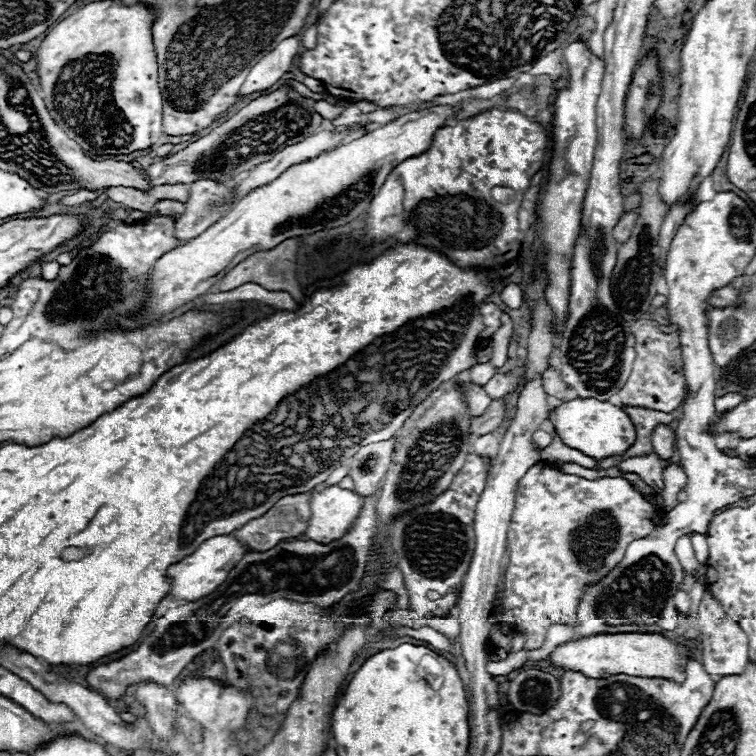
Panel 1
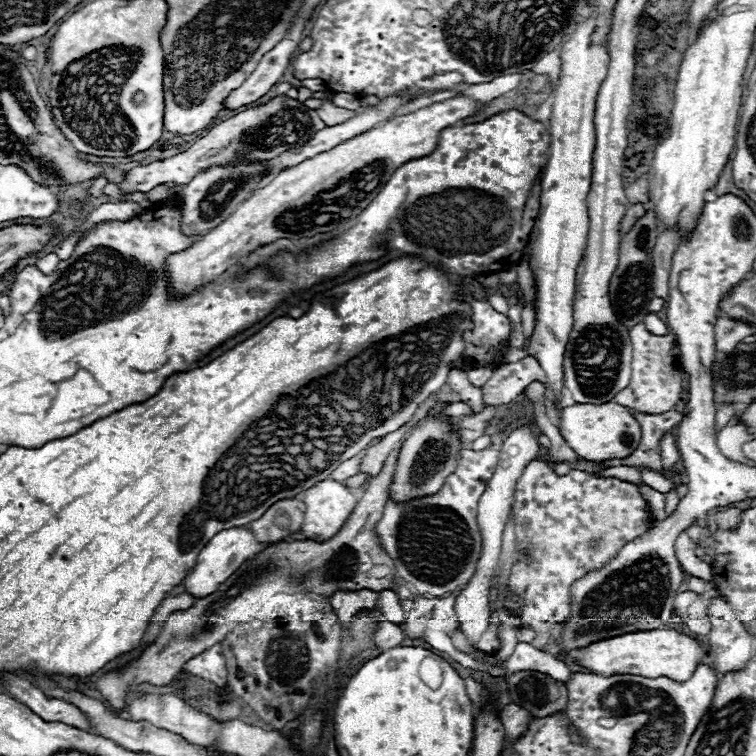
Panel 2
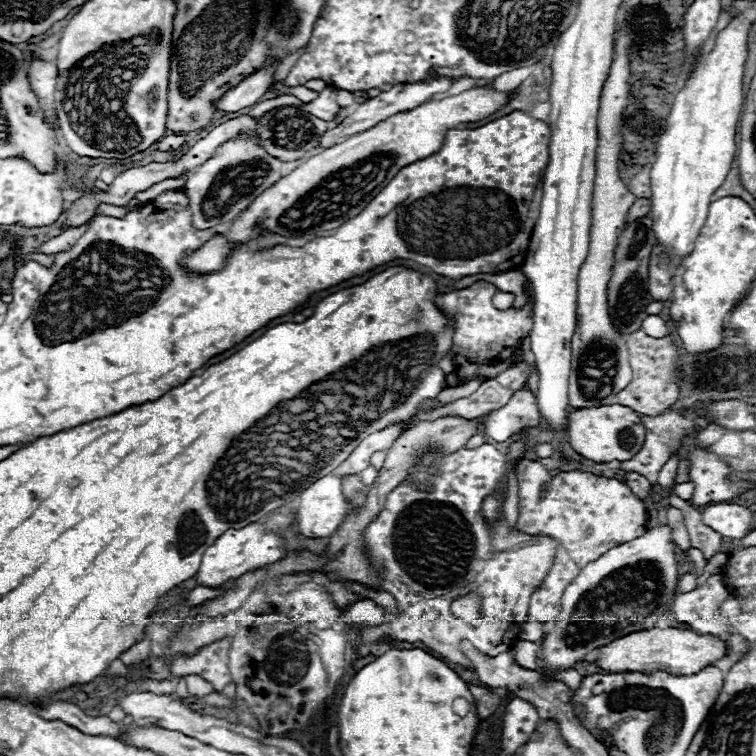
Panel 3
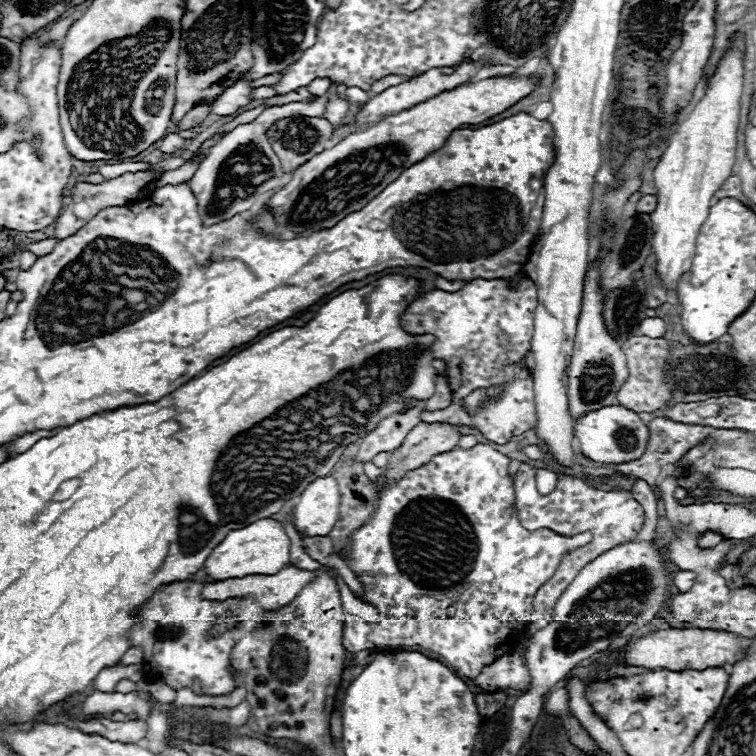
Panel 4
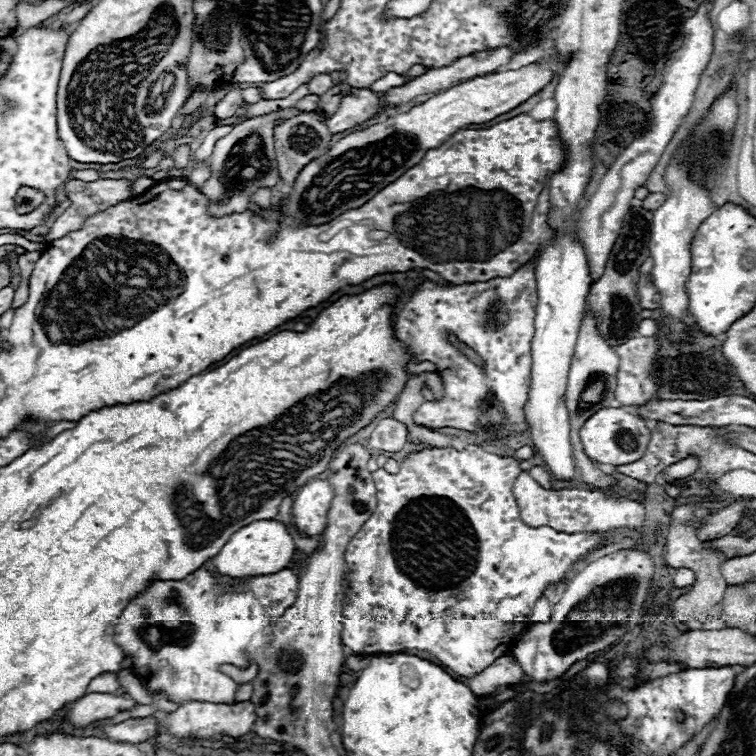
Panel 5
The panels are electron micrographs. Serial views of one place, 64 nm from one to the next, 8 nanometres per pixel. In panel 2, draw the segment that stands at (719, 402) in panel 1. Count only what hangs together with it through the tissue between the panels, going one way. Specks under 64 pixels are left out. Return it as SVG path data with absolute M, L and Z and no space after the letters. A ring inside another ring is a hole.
M718 404L718 412L716 412L716 432L720 432L722 428L728 426L730 418L734 414L734 406L732 404Z

